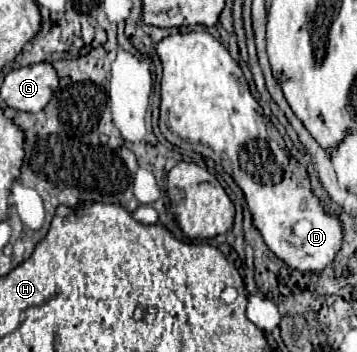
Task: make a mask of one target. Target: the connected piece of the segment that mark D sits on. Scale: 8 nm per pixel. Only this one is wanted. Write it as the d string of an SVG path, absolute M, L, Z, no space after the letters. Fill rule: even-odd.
M179 32L163 38L155 46L155 52L163 66L159 118L159 128L163 136L171 144L182 149L195 150L205 158L211 158L215 164L223 166L223 170L243 190L245 202L253 216L253 226L261 232L267 248L289 268L301 272L319 272L329 266L341 248L341 222L325 214L321 202L313 196L307 170L289 156L281 134L277 132L277 128L273 128L269 118L261 114L263 110L251 96L241 68L229 56L225 46L207 32ZM253 140L263 140L269 144L247 144Z

